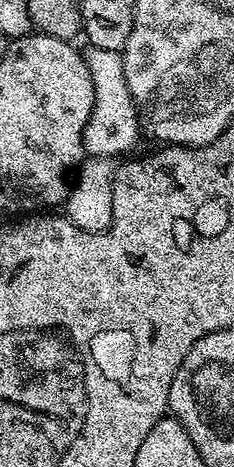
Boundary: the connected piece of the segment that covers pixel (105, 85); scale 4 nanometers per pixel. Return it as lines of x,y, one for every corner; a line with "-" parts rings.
88,47
83,52
85,62
89,66
89,74
95,87
95,105
89,114
89,122
85,126
83,147
86,155
91,156
123,156
126,157
131,147
141,137
139,127
139,109
135,107
129,94
129,86
125,82
122,55
113,50
101,50

